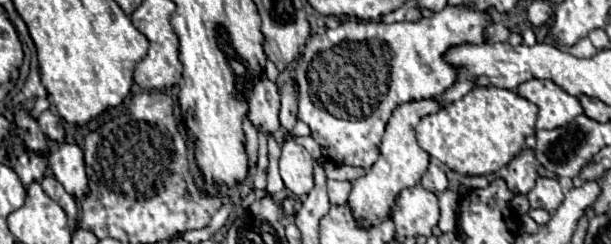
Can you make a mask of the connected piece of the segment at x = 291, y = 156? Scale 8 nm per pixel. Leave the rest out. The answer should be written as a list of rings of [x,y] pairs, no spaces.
[[[286,141],[280,155],[280,175],[292,195],[308,195],[314,189],[314,161],[310,153],[294,141]]]

